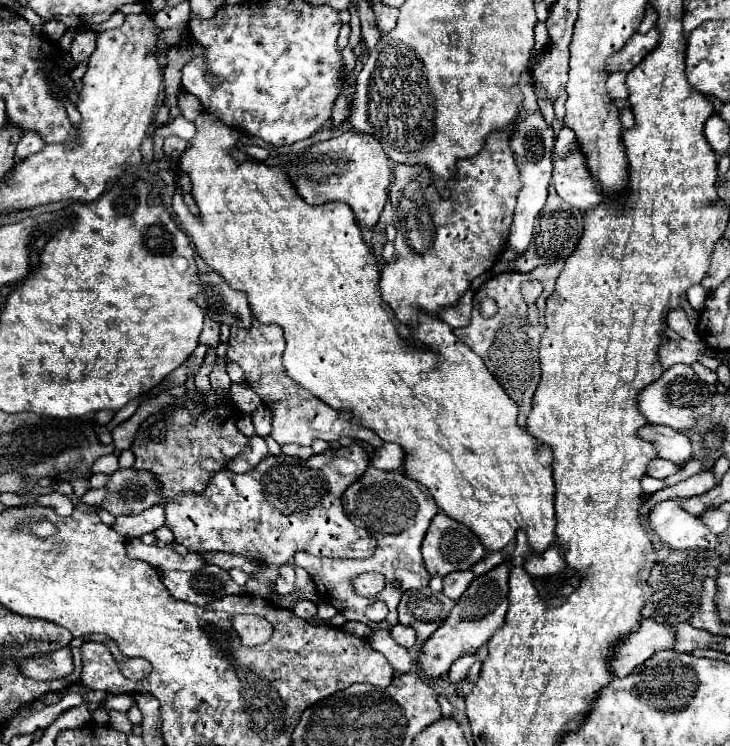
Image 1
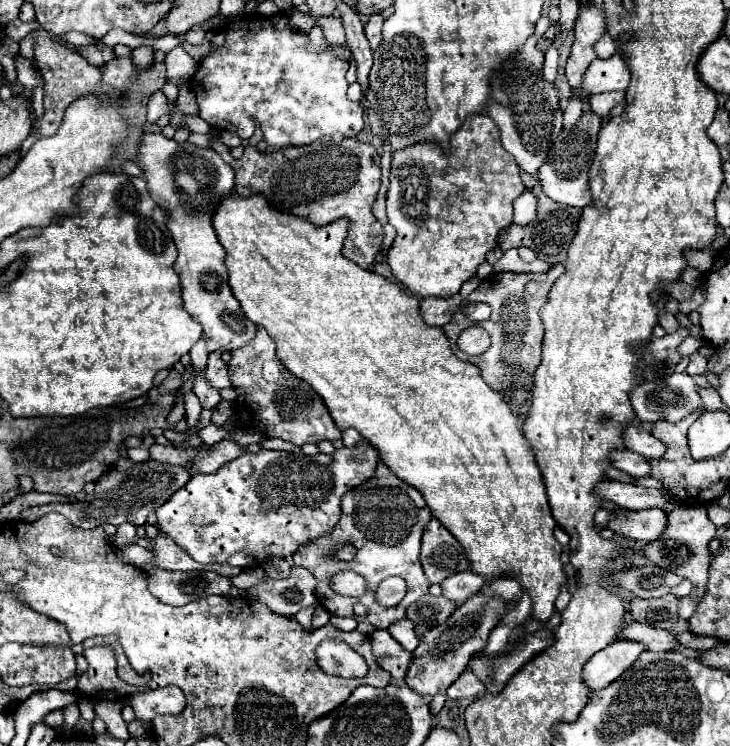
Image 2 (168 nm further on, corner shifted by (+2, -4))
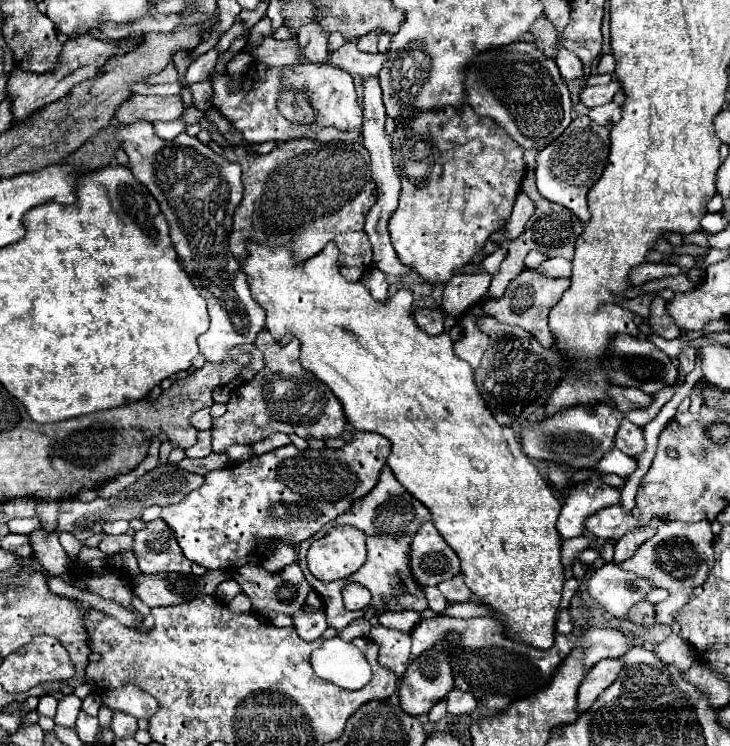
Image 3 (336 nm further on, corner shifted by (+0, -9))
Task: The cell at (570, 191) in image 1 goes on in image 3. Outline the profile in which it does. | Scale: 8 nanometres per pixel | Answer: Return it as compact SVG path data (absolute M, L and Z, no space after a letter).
M576 117L566 131L536 155L536 185L542 197L568 207L582 223L588 221L586 195L602 177L610 153L610 129L594 123L590 117Z

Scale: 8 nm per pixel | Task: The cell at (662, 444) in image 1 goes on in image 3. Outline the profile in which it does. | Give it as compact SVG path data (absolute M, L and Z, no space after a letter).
M622 419L618 433L616 433L616 441L614 447L618 447L622 453L636 457L644 451L644 435L642 429L636 427L634 423L630 423L628 419Z

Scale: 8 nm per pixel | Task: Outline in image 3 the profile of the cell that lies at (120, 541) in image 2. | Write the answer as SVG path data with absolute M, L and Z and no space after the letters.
M112 521L112 523L102 525L104 533L108 533L108 535L122 535L122 533L126 533L128 527L130 527L128 521Z

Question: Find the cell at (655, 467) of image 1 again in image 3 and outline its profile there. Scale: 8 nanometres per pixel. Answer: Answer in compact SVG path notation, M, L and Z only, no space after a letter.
M612 447L604 457L602 461L598 463L598 471L600 473L614 473L614 475L620 475L620 477L628 477L636 471L636 459L624 455L622 451L618 451L616 447Z

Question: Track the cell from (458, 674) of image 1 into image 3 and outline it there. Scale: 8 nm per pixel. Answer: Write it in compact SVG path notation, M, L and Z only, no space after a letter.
M454 689L446 697L446 703L448 703L448 713L450 715L466 715L466 713L472 713L474 707L476 707L476 699L470 693L458 691L458 689Z

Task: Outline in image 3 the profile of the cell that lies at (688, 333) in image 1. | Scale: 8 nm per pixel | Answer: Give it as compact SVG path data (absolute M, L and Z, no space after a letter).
M654 297L650 305L650 329L652 333L664 337L664 339L676 339L680 335L680 329L672 323L668 311L666 311L666 299L664 297Z

